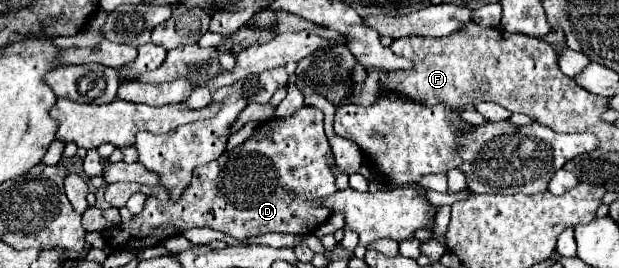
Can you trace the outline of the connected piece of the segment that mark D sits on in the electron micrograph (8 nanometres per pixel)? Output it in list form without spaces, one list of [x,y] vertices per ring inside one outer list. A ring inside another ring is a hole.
[[[300,106],[288,118],[272,118],[268,122],[258,124],[254,134],[240,148],[226,150],[218,160],[198,166],[194,170],[192,182],[188,184],[188,188],[182,192],[178,200],[160,202],[156,196],[146,196],[146,204],[140,214],[100,234],[104,236],[104,240],[108,242],[112,250],[146,250],[146,248],[164,244],[164,240],[178,236],[196,226],[224,232],[236,240],[260,236],[266,232],[304,234],[304,236],[314,234],[314,230],[322,226],[332,214],[332,210],[326,208],[318,200],[336,192],[332,166],[326,160],[332,154],[332,150],[324,134],[322,120],[324,120],[324,114],[318,108]]]

